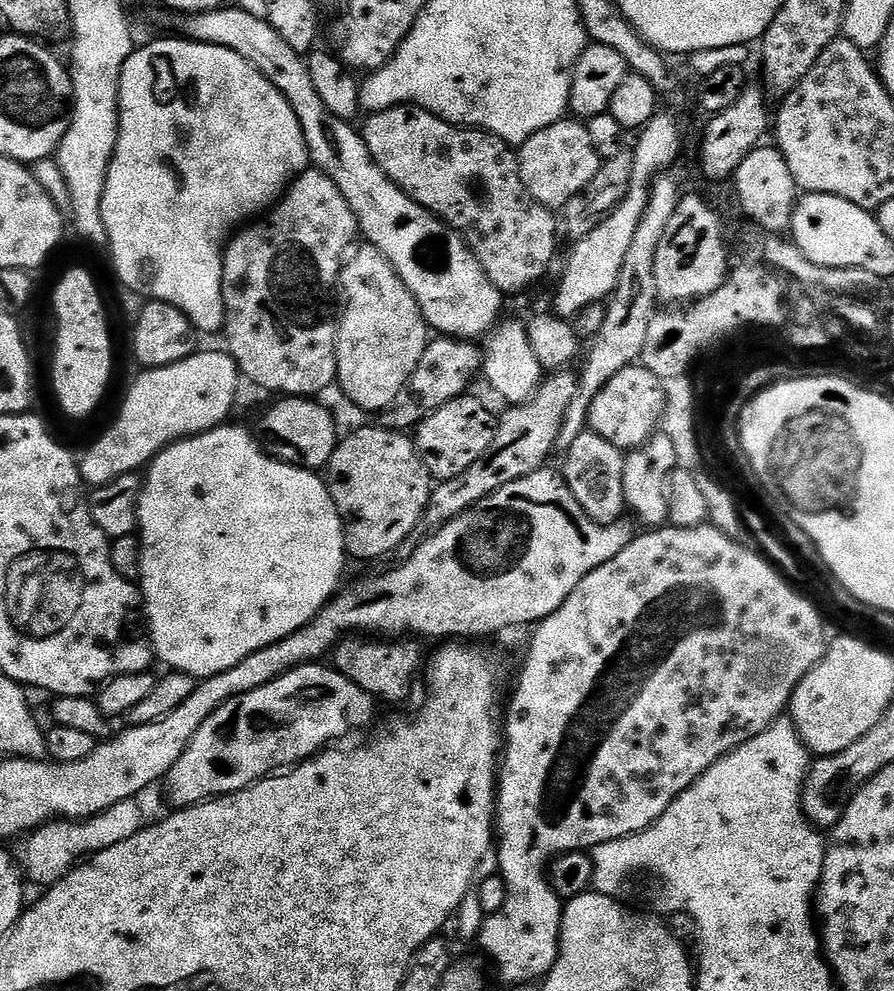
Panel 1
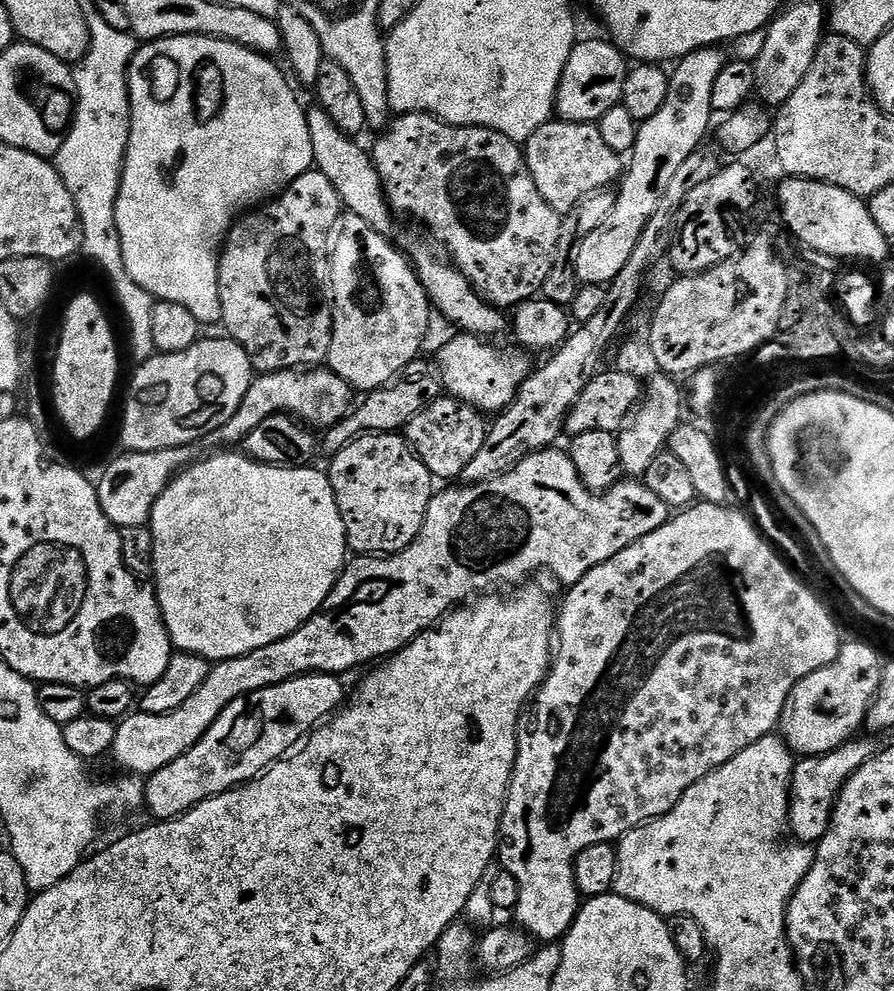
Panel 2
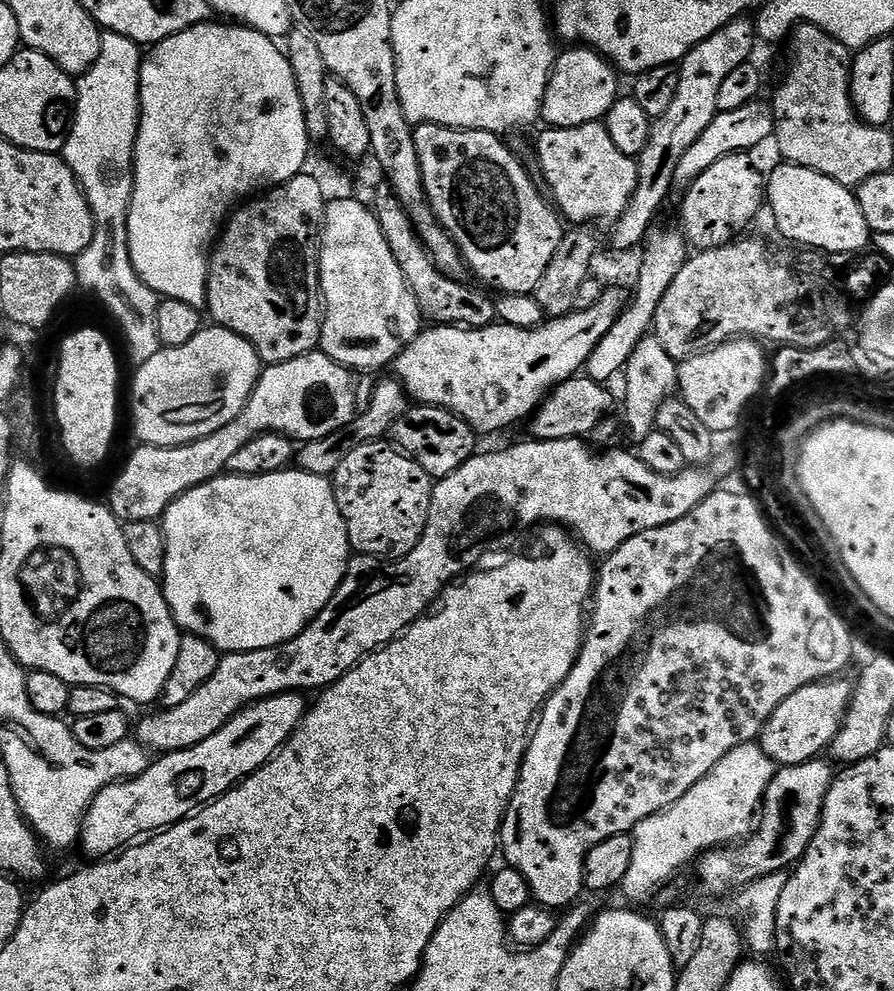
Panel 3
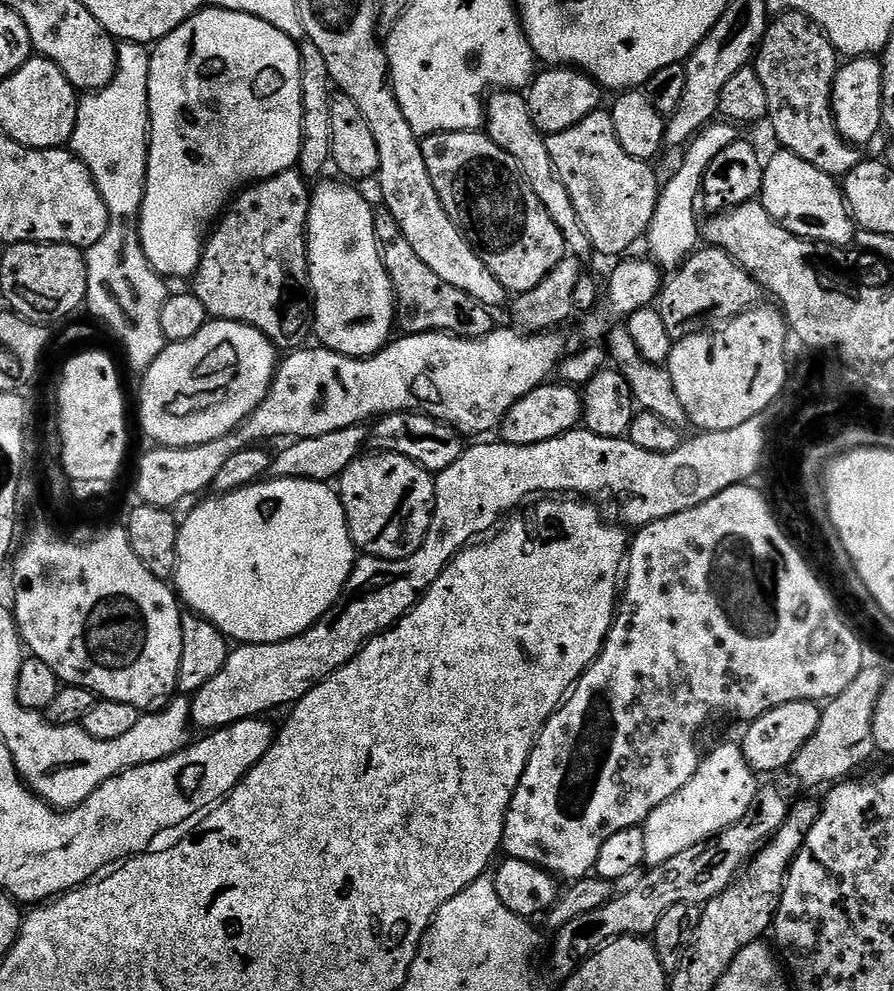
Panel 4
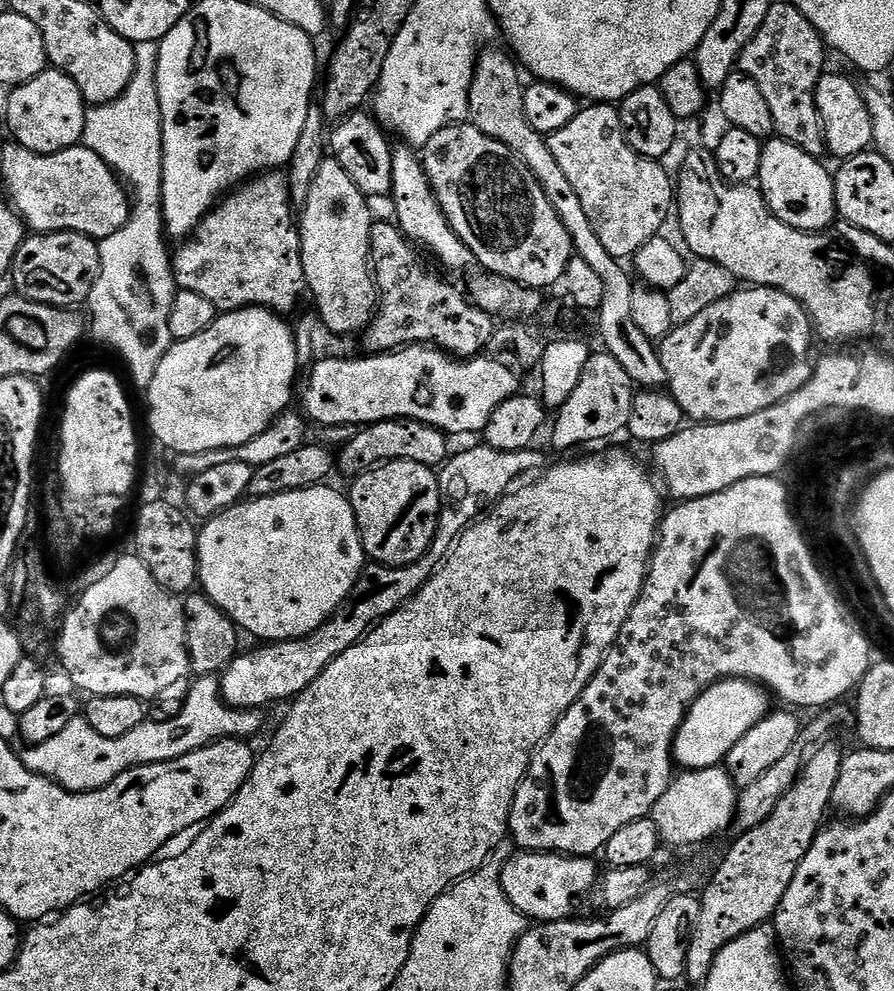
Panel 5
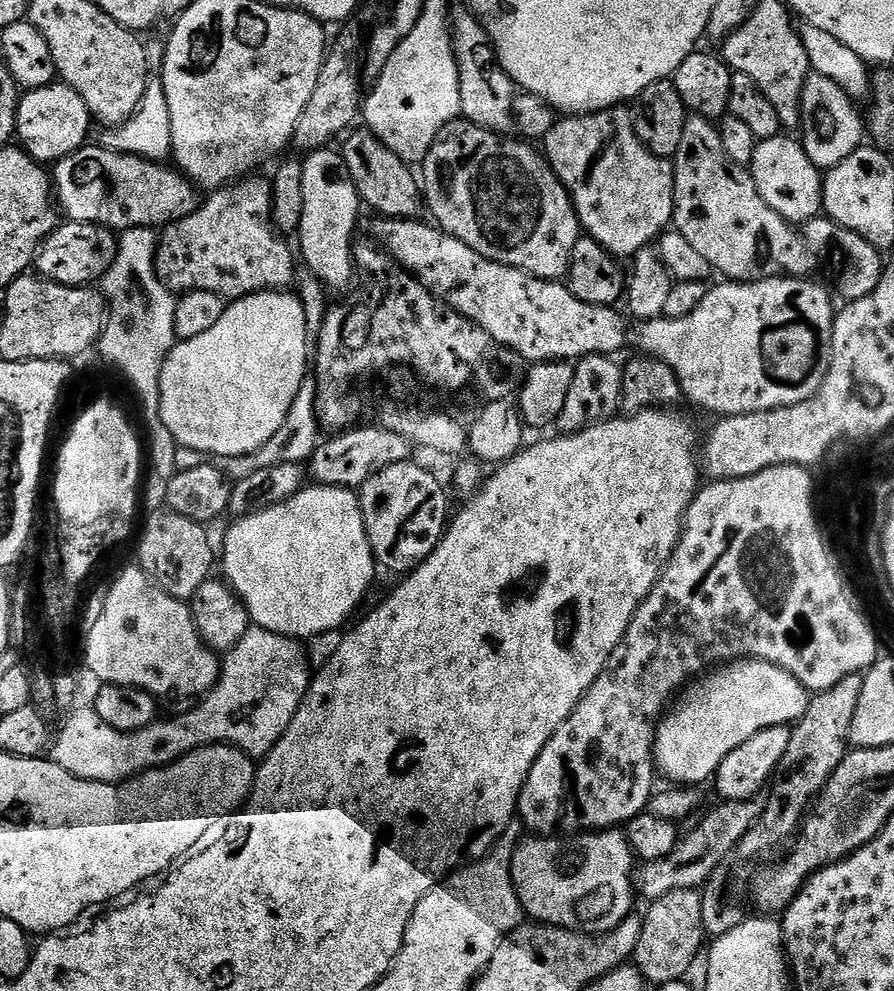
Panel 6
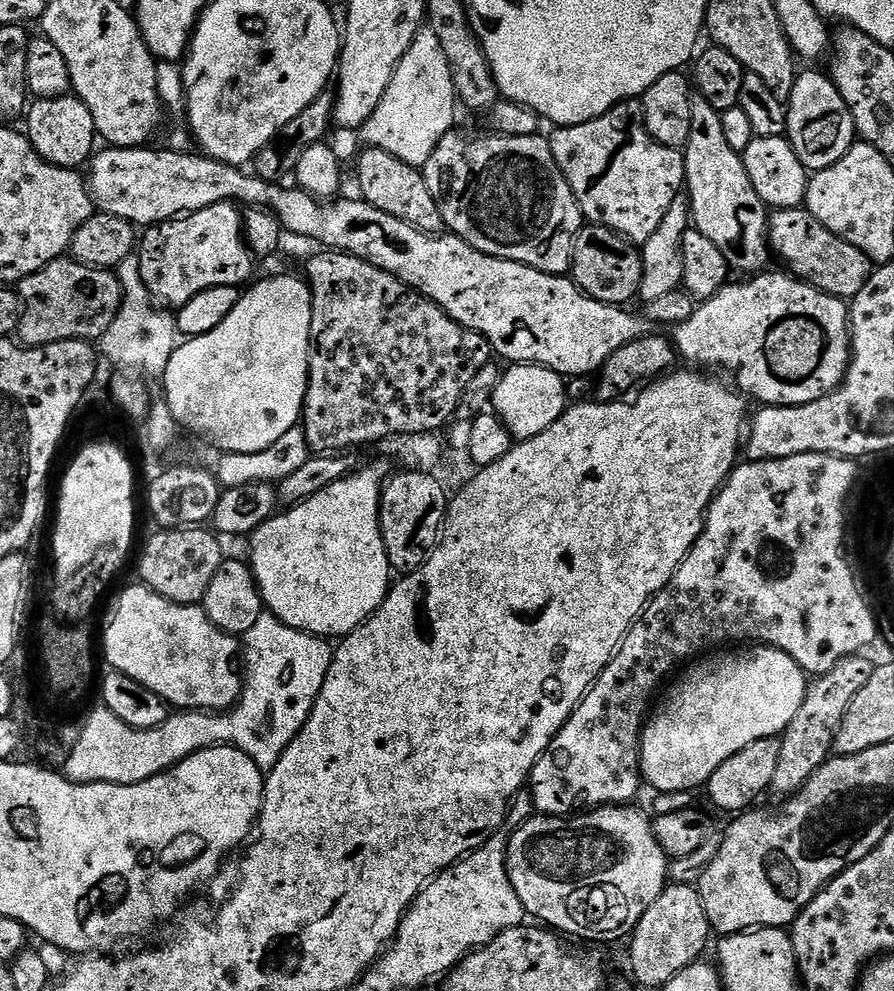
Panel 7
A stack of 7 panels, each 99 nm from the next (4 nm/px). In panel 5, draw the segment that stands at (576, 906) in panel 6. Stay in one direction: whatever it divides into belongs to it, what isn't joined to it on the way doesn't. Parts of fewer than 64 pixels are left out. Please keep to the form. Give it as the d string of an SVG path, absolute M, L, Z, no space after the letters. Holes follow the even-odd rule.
M517 851L504 864L500 877L502 890L514 907L532 922L566 920L576 908L576 896L584 896L598 884L595 859L587 856L566 856L559 852Z

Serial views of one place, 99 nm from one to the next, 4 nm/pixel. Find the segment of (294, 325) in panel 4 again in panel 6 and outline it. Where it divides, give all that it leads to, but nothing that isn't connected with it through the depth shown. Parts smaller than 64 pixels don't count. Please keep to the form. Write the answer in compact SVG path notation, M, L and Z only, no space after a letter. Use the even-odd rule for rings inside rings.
M256 175L213 191L190 215L173 220L159 233L156 273L174 294L213 292L233 301L255 292L284 290L295 281L298 260L293 245L284 241L272 219L273 181Z

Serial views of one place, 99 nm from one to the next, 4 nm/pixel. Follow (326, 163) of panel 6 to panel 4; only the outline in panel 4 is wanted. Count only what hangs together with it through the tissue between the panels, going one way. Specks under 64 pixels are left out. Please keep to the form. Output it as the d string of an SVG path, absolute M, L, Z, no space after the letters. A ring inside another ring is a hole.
M325 179L325 184L317 183L311 189L312 201L310 202L310 210L308 211L308 283L314 301L314 336L323 347L329 348L332 352L337 352L343 356L351 356L353 358L363 358L366 356L374 356L381 352L383 348L393 339L396 323L396 291L392 285L390 274L386 274L386 266L380 257L380 247L376 241L376 212L372 204L359 192L359 187L353 186L348 182L341 182L339 179Z

